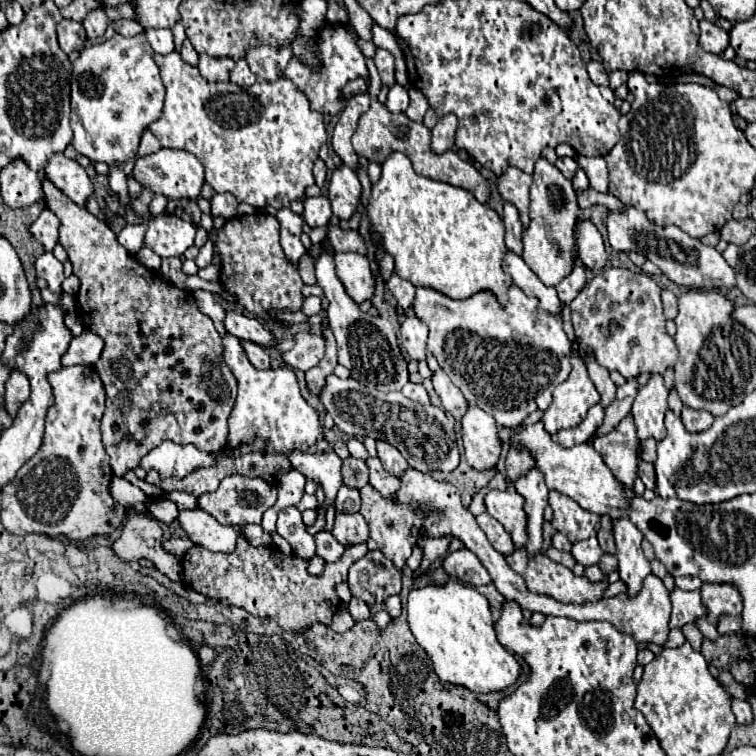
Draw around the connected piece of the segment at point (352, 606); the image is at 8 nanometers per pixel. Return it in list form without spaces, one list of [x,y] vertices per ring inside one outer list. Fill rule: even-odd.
[[[351,597],[347,609],[349,609],[349,613],[351,613],[351,617],[353,617],[355,621],[363,621],[363,619],[369,619],[369,617],[371,617],[369,607],[365,605],[365,601],[361,601],[361,599],[357,599],[357,597]]]

